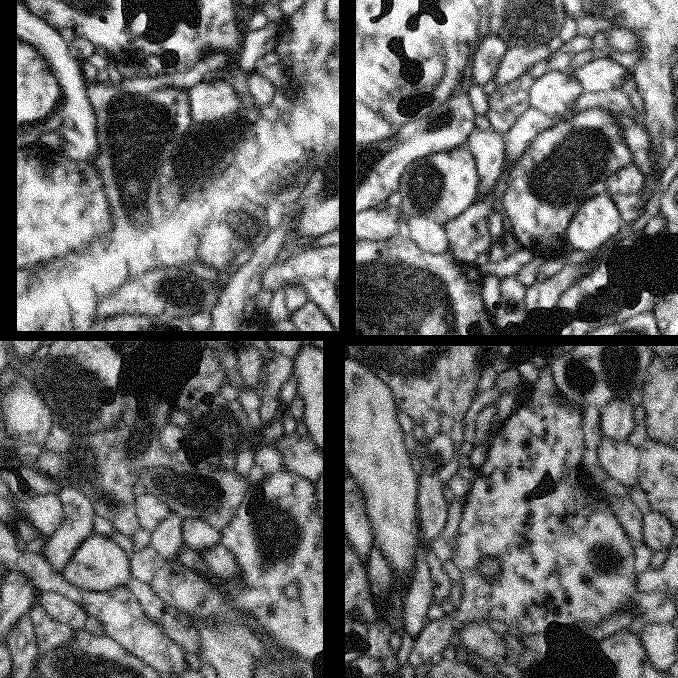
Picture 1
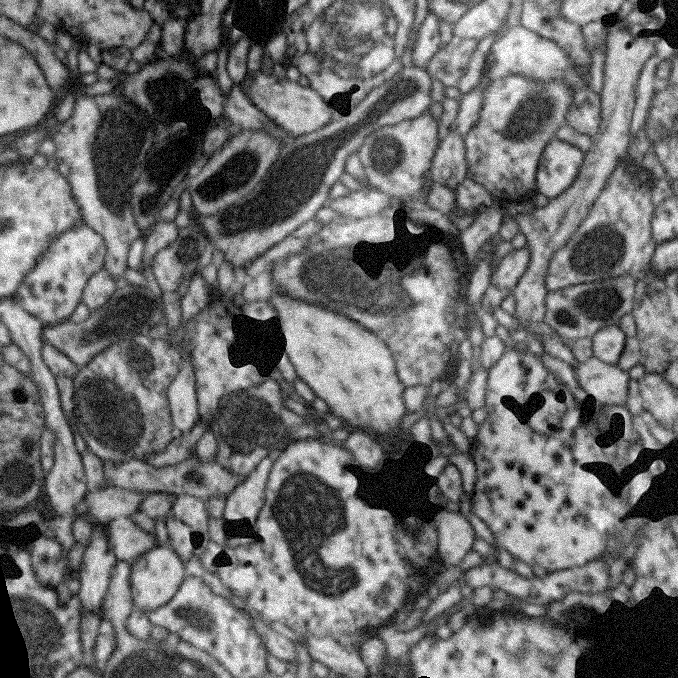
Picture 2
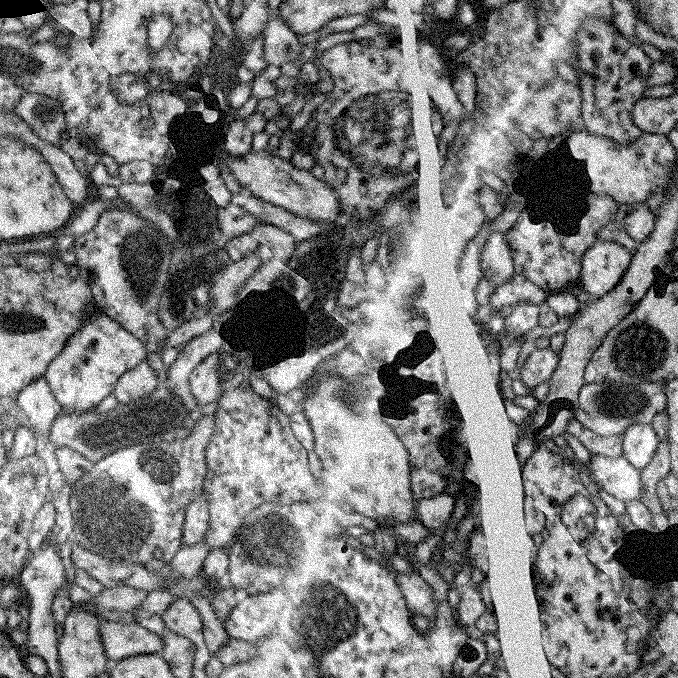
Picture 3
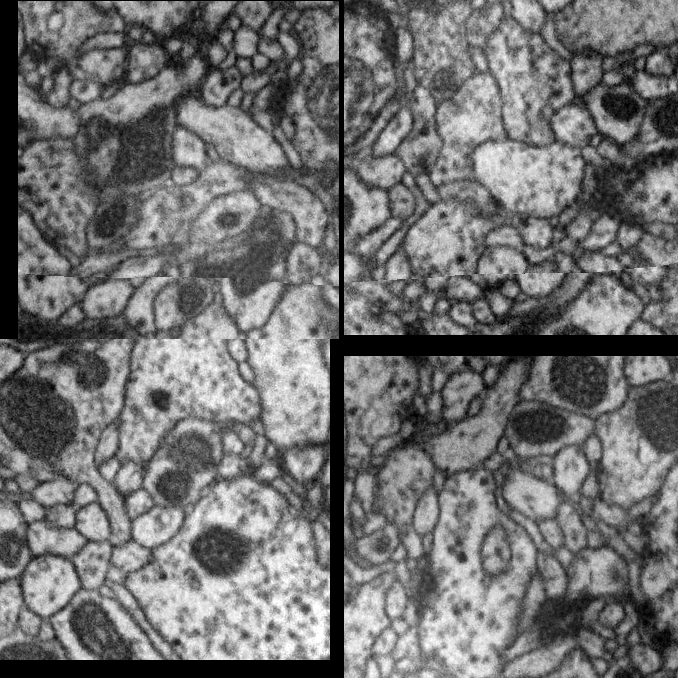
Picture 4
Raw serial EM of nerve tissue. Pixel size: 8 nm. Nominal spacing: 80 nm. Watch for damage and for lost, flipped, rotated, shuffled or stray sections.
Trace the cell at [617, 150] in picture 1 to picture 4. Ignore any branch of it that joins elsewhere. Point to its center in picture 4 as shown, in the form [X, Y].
[444, 245]

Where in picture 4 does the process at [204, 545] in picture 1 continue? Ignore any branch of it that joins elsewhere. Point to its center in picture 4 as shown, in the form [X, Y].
[158, 524]

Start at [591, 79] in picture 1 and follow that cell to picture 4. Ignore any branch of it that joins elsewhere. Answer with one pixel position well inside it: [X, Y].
[572, 125]

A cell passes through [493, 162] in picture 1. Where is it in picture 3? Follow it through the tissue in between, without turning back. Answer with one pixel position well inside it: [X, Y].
[496, 265]

